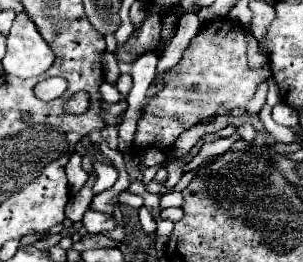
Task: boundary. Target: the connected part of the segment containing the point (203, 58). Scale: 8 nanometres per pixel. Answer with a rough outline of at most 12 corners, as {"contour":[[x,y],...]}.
{"contour":[[221,18],[165,72],[135,150],[165,150],[217,114],[245,114],[269,66],[251,34]]}

